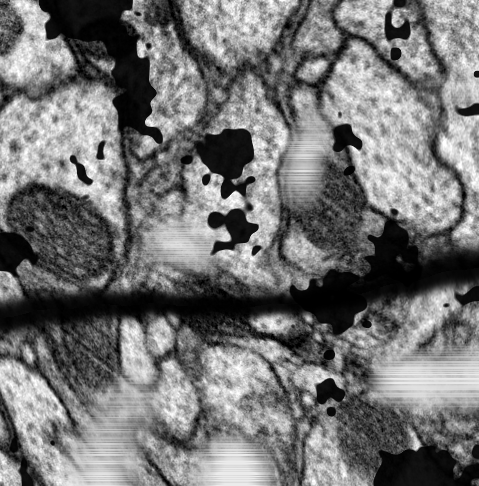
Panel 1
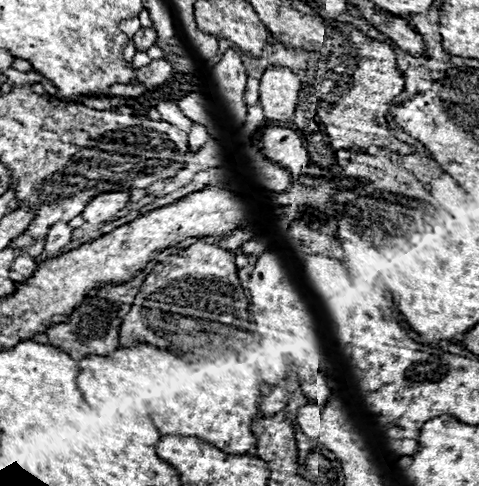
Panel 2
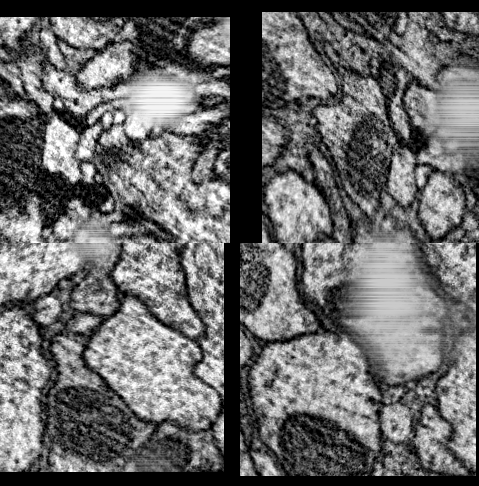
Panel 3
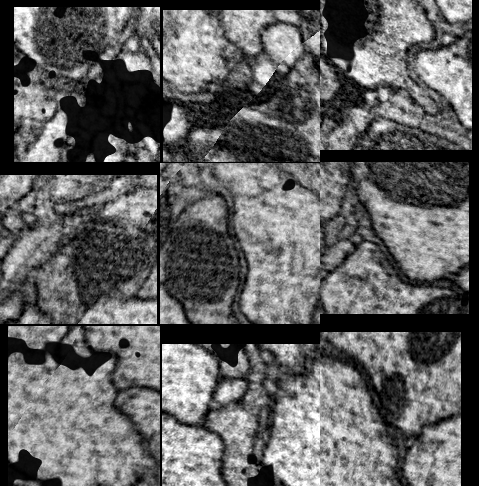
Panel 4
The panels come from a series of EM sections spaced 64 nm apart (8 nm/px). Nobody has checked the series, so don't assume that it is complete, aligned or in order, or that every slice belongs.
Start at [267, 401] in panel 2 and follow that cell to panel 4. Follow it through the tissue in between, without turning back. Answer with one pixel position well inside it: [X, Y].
[230, 390]

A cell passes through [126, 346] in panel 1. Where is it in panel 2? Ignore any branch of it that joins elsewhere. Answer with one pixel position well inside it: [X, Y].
[279, 88]

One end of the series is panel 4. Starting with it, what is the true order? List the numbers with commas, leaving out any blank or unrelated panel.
4, 1, 3, 2

